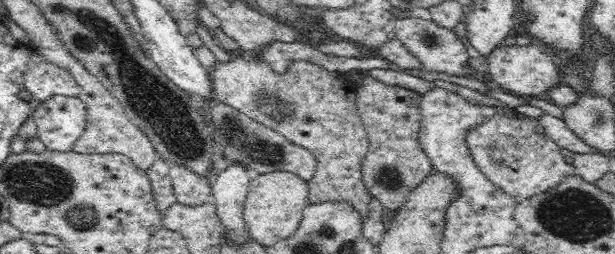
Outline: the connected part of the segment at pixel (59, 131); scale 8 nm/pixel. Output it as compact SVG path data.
M54 95L33 112L37 136L46 149L73 150L73 144L86 126L86 105L78 97Z

